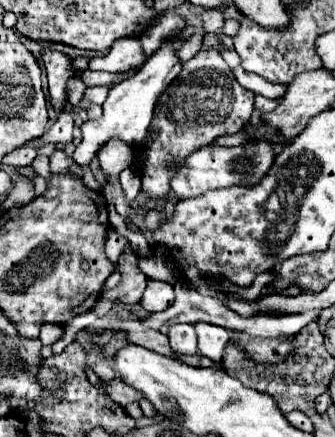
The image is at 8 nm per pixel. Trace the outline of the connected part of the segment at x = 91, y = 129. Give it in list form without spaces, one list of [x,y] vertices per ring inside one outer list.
[[[184,29],[174,31],[170,37],[166,37],[160,45],[158,51],[154,51],[148,61],[142,65],[142,69],[136,71],[136,75],[112,85],[108,89],[108,97],[104,101],[104,117],[98,121],[84,121],[82,125],[82,143],[76,147],[76,151],[72,153],[72,159],[82,165],[83,183],[90,189],[98,191],[100,184],[92,176],[89,169],[90,159],[98,153],[98,149],[110,141],[112,137],[118,137],[122,141],[126,141],[132,147],[138,147],[144,143],[146,139],[146,129],[152,121],[152,113],[154,113],[154,105],[158,101],[158,97],[162,95],[162,91],[180,75],[182,71],[182,61],[176,55],[176,41],[182,41],[182,33]]]

